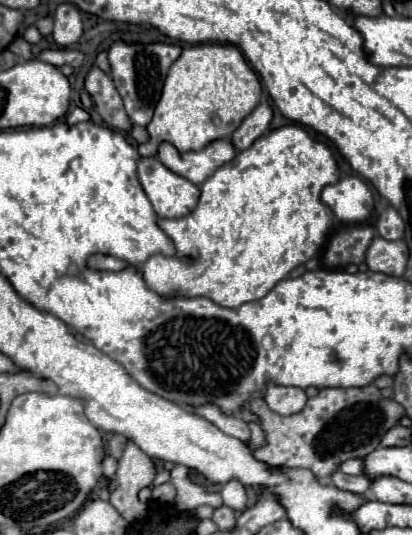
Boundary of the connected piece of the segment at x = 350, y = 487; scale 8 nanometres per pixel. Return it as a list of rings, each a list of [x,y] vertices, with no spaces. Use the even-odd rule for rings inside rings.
[[[335,471],[335,475],[331,477],[333,479],[333,485],[339,487],[339,489],[345,489],[345,491],[351,491],[351,493],[367,493],[371,483],[367,477],[363,475],[345,475],[343,471]]]

